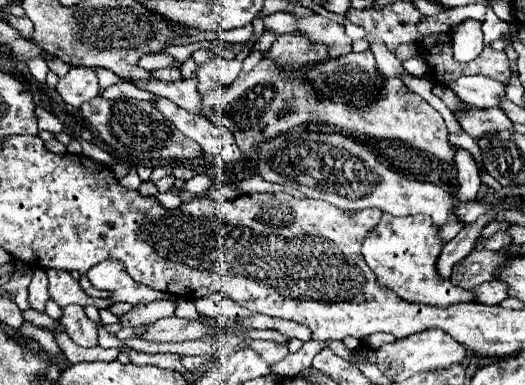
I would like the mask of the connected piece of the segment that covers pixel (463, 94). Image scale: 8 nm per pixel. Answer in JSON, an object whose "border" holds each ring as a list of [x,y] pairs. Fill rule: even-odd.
{"border":[[[460,76],[456,82],[450,84],[450,88],[470,106],[474,108],[502,108],[502,100],[506,98],[506,84],[500,84],[498,80],[492,80],[488,76]]]}

